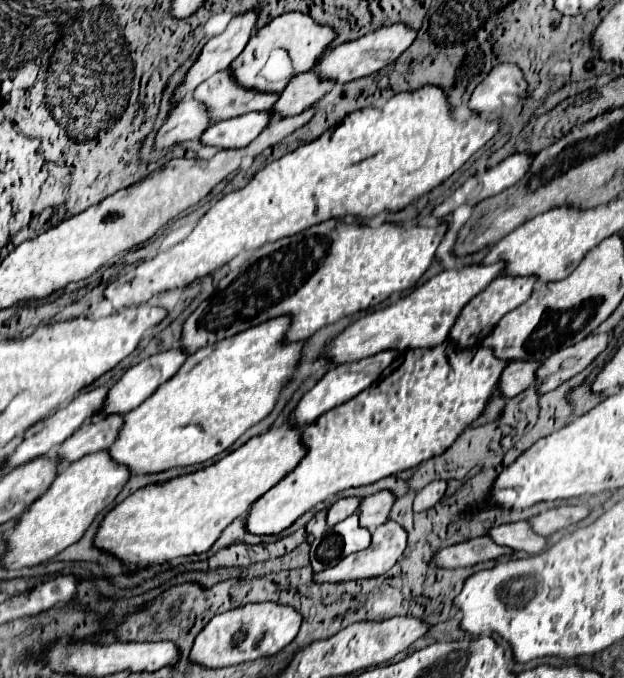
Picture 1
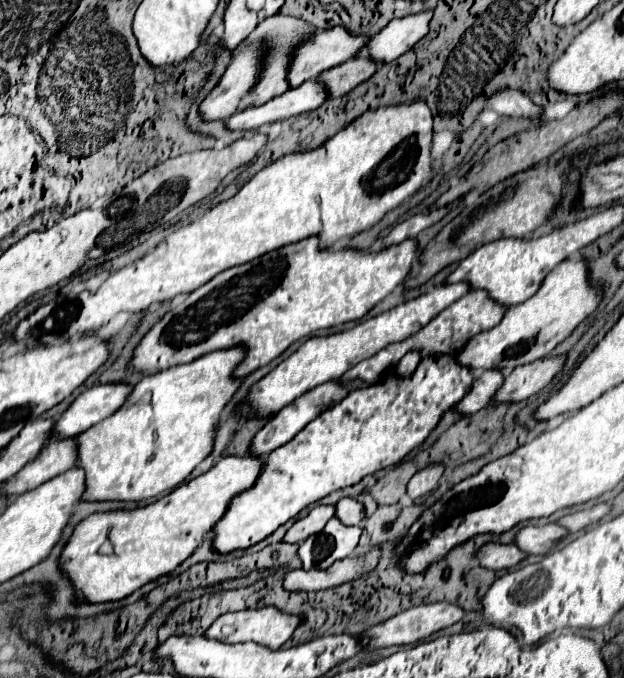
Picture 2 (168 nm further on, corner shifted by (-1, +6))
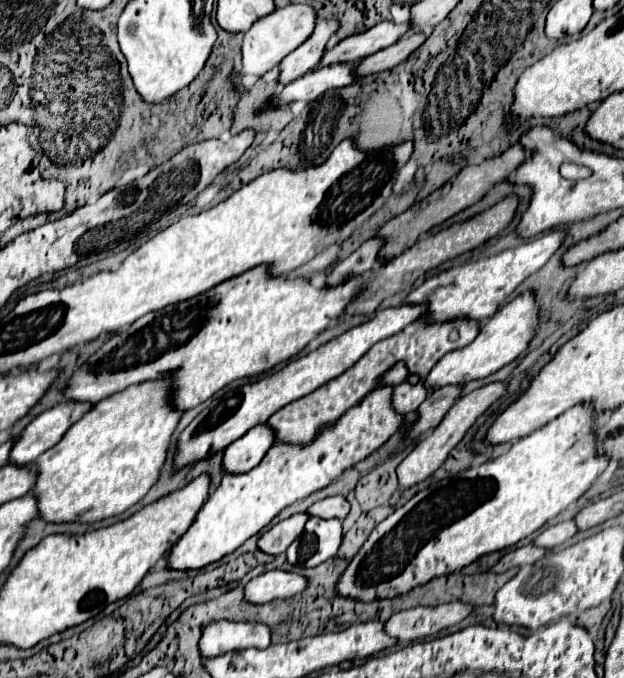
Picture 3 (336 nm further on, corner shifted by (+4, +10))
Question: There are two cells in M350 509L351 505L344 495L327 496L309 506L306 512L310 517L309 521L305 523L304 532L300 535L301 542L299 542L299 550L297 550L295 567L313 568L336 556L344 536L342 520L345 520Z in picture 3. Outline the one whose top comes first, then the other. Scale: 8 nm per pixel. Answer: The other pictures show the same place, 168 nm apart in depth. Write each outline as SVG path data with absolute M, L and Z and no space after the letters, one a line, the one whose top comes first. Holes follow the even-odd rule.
M344 495L327 496L322 500L318 500L306 510L310 516L318 516L319 518L345 520L351 505Z
M310 516L300 535L295 567L313 568L334 558L340 550L344 536L342 521Z

